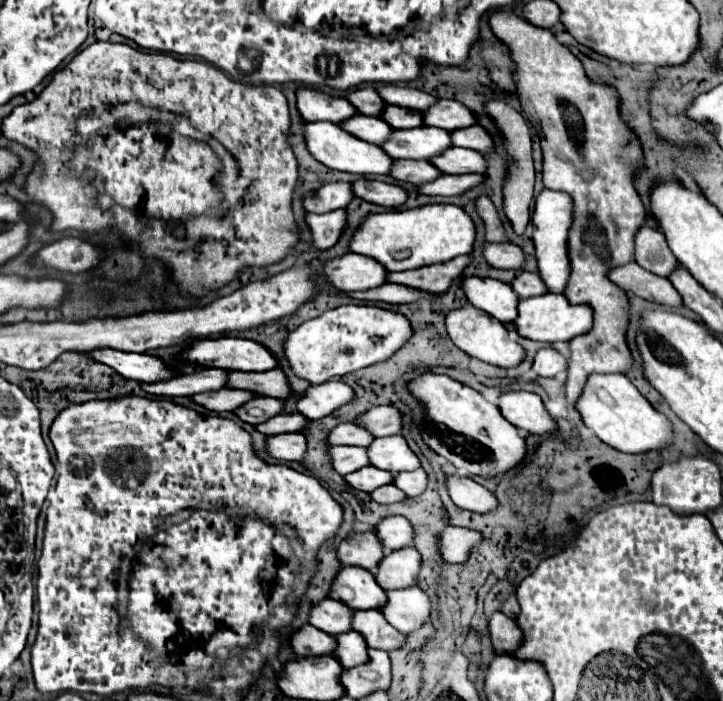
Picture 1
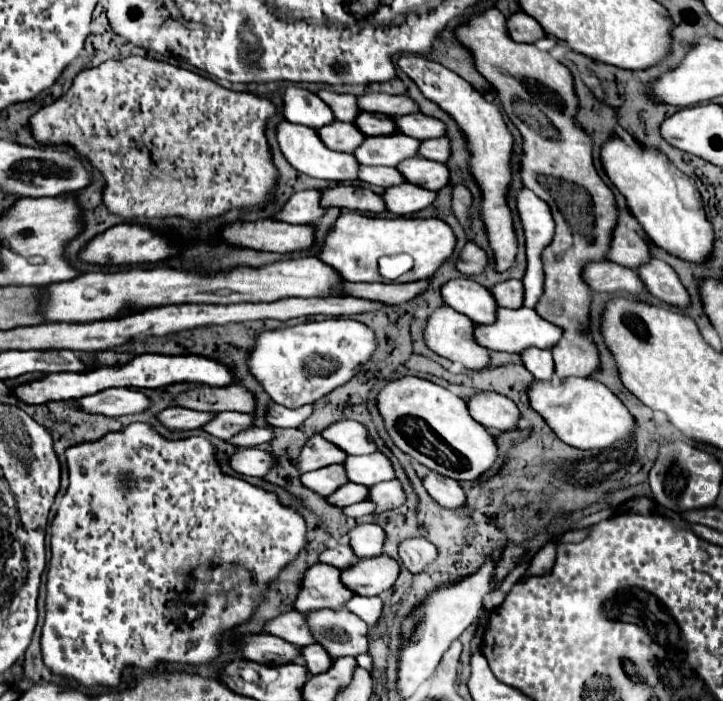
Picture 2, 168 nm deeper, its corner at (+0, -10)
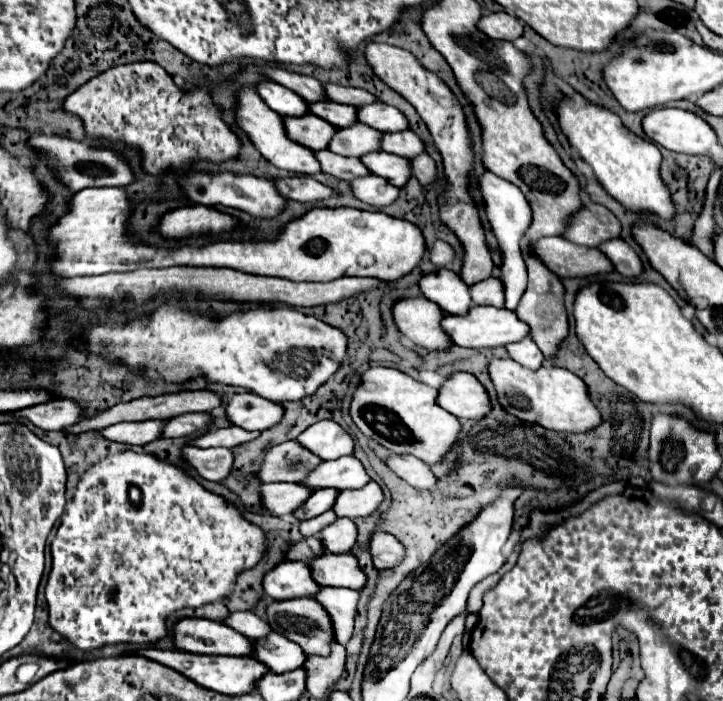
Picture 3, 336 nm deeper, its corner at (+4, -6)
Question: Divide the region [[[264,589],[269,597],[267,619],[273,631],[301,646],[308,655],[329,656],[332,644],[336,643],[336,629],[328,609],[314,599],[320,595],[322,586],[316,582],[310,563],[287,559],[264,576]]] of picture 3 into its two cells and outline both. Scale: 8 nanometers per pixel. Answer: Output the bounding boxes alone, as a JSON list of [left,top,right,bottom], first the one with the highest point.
[[264,561,322,600],[266,598,336,656]]

